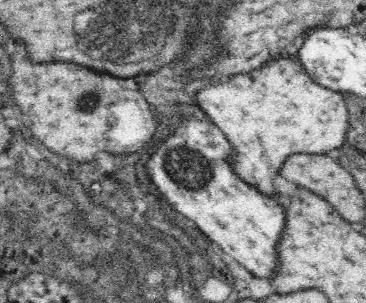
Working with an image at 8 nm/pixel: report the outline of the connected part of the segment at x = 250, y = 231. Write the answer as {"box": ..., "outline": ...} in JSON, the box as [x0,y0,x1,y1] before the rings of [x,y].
{"box":[146,115,286,281],"outline":[[[184,115],[176,133],[150,157],[146,171],[186,221],[196,223],[226,255],[256,277],[272,281],[282,269],[280,243],[286,233],[286,209],[236,173],[238,155],[224,133],[210,121]]]}

